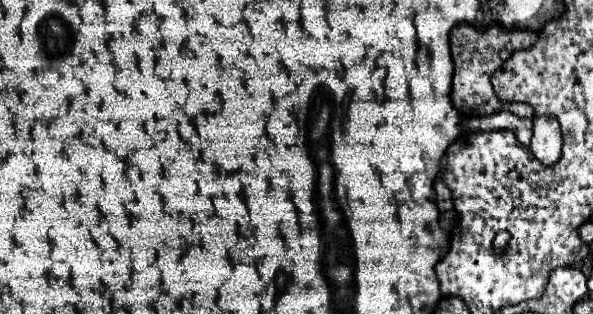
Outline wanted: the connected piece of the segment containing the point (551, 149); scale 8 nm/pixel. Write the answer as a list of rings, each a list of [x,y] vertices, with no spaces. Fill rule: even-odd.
[[[552,115],[534,117],[534,135],[530,151],[538,157],[538,161],[558,161],[560,149],[562,149],[562,133],[558,119]]]

